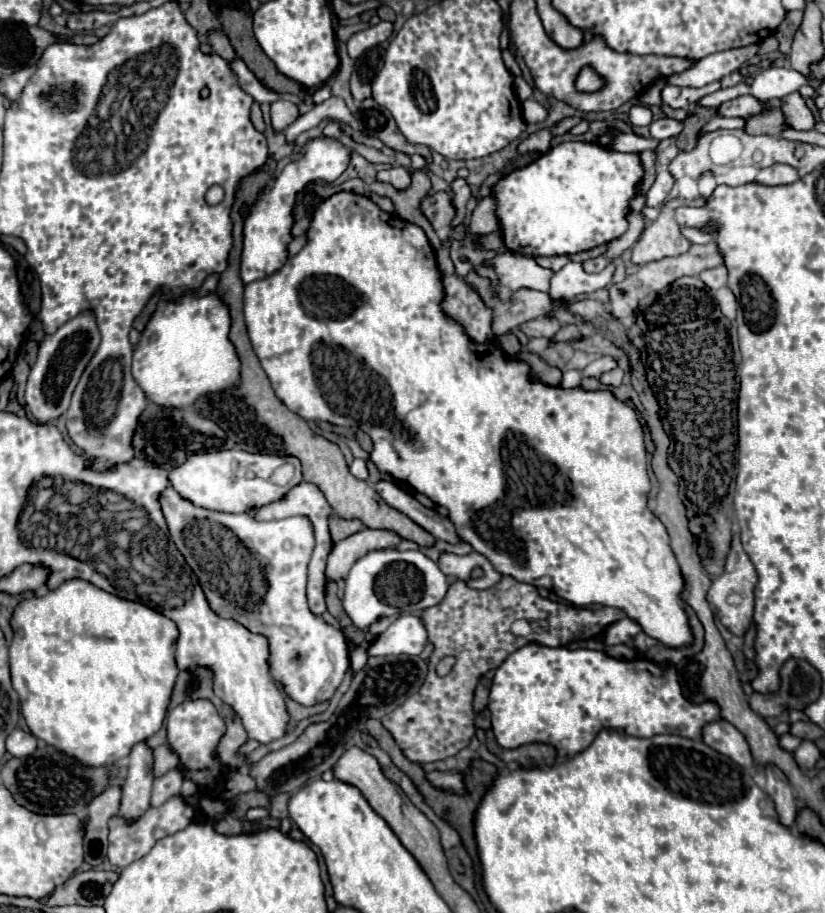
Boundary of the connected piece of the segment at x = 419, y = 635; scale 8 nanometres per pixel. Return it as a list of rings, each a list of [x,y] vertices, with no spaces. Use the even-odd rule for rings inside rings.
[[[414,614],[400,616],[394,620],[368,648],[368,656],[418,656],[428,642],[422,620]]]

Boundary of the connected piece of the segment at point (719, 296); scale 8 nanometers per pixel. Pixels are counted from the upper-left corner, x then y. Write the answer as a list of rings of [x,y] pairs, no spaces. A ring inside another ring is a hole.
[[[720,288],[718,292],[716,292],[716,300],[718,300],[718,304],[720,304],[720,308],[722,308],[722,312],[724,312],[724,316],[726,318],[734,318],[734,314],[736,314],[736,298],[734,298],[734,294],[732,294],[732,290],[730,288]]]

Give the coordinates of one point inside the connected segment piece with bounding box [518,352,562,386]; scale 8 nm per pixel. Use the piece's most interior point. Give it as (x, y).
(541, 371)

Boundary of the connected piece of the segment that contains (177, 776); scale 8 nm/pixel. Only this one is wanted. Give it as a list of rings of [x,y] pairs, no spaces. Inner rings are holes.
[[[172,770],[166,772],[164,776],[154,780],[154,790],[152,790],[152,806],[160,806],[164,804],[168,798],[180,794],[180,786],[182,786],[182,772],[180,770]]]

